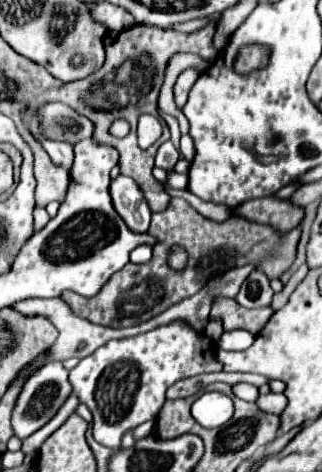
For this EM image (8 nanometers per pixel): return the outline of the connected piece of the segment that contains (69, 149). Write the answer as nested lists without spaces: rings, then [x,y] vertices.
[[[37,135],[37,139],[41,141],[41,145],[45,147],[45,151],[49,153],[51,161],[57,167],[63,167],[63,169],[71,171],[71,167],[73,167],[73,145],[57,143],[57,141],[47,141],[47,139],[41,139],[41,135]]]

